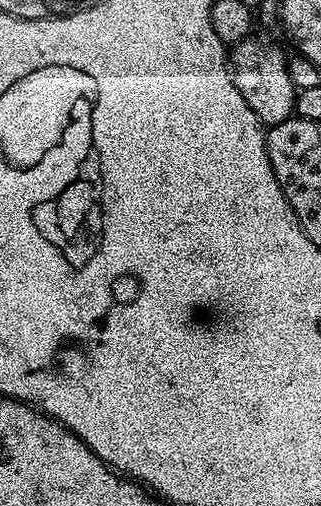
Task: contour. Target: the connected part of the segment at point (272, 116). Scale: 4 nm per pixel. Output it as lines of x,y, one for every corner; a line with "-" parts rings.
251,35
239,45
233,46
228,53
230,72
234,75
234,82
244,95
244,103
256,111
263,126
279,125
295,116
294,99
296,90
292,79
288,79
287,54
282,54
278,45
270,41
261,41
257,35

